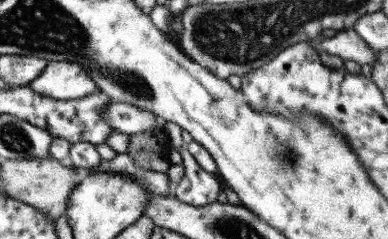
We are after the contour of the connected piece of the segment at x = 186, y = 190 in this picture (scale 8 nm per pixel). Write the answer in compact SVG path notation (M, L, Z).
M186 144L172 151L185 168L184 177L180 183L173 186L174 196L192 206L204 206L218 200L218 193L222 189L222 182L218 174L206 172L196 159L188 152Z

